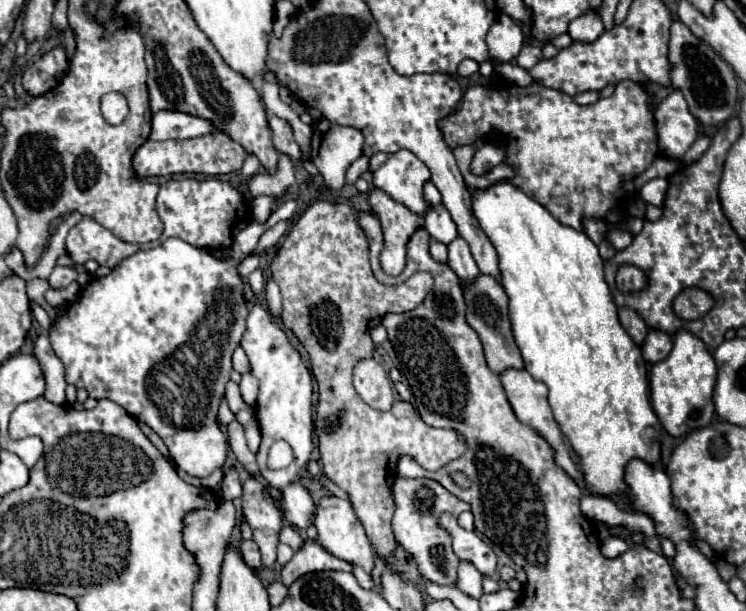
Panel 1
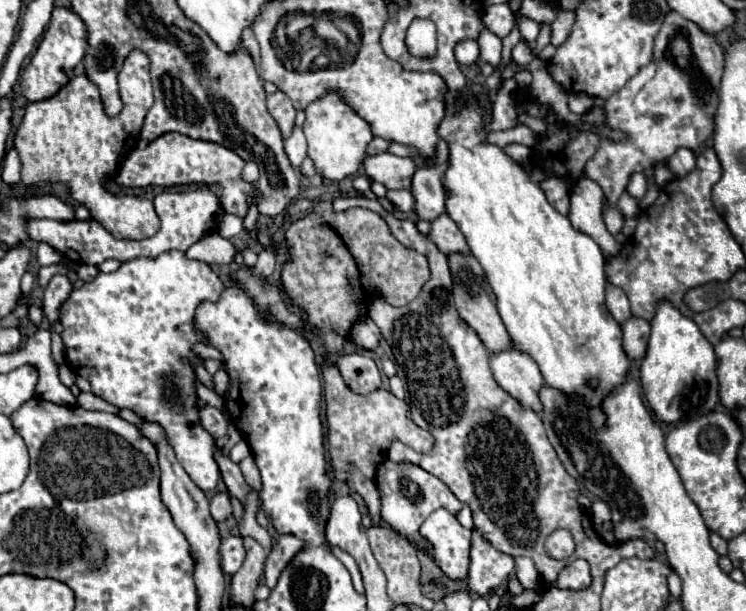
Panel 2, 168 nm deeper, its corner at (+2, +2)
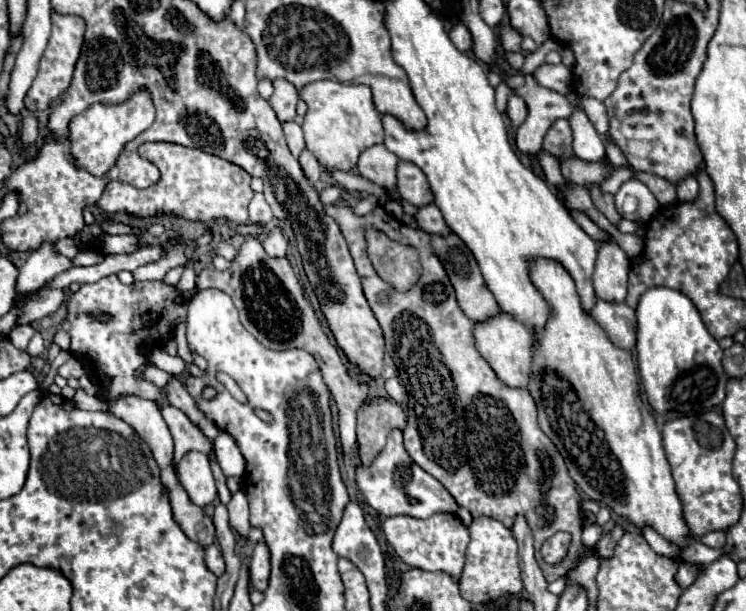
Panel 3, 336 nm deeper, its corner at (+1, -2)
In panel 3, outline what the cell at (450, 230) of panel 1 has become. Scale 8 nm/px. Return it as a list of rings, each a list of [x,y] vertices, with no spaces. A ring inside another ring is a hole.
[[[402,161],[398,167],[398,195],[416,207],[434,203],[434,193],[424,171],[420,171],[420,167],[416,167],[414,163],[406,161]]]

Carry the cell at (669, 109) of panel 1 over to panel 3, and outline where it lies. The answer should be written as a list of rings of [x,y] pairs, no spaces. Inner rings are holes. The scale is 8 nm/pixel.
[[[688,175],[684,177],[680,183],[678,183],[678,199],[684,201],[684,199],[694,199],[696,197],[696,191],[698,191],[698,181],[694,175]]]

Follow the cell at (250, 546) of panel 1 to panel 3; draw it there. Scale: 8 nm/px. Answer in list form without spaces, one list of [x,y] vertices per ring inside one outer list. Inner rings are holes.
[[[216,545],[206,547],[206,567],[208,567],[214,575],[218,575],[218,577],[226,571],[226,563],[224,563],[224,557],[222,557],[220,547],[216,547]]]

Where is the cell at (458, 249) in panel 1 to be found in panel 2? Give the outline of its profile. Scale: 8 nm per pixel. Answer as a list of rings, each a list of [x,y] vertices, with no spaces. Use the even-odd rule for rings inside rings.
[[[443,213],[443,215],[439,215],[439,217],[435,217],[435,219],[431,221],[431,231],[429,231],[429,235],[431,235],[431,241],[433,241],[433,243],[439,247],[439,251],[443,251],[445,255],[447,255],[447,253],[453,253],[453,251],[455,251],[455,253],[467,253],[467,251],[469,251],[463,233],[459,231],[457,223],[455,223],[447,213]]]

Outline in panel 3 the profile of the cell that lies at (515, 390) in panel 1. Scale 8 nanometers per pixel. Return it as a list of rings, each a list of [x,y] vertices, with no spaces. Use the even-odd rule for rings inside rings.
[[[500,313],[496,319],[490,319],[488,323],[476,323],[474,339],[480,355],[488,361],[488,365],[494,369],[494,373],[504,385],[520,387],[520,389],[528,387],[534,347],[532,347],[532,333],[522,323],[514,321],[506,313]]]

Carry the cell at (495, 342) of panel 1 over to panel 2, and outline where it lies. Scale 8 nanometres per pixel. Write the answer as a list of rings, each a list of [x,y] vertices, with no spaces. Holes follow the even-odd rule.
[[[451,253],[447,255],[449,259],[449,267],[451,267],[451,275],[453,275],[453,297],[455,297],[455,307],[461,315],[461,319],[473,327],[477,331],[477,335],[481,337],[483,345],[491,351],[491,353],[499,353],[503,349],[507,349],[511,345],[511,337],[497,313],[495,307],[495,295],[485,279],[483,267],[479,265],[479,261],[473,257],[473,253]]]

